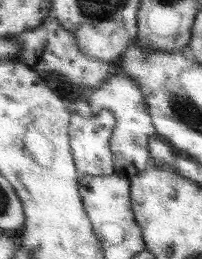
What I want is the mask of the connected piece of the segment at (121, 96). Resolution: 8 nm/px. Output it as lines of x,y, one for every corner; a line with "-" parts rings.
118,69
99,88
92,90
89,99
94,116
107,110
116,121
111,135
114,174
131,178
148,169
151,161
150,141
152,136
157,135
157,131
148,112
148,103
143,98
143,91
140,91
131,75

